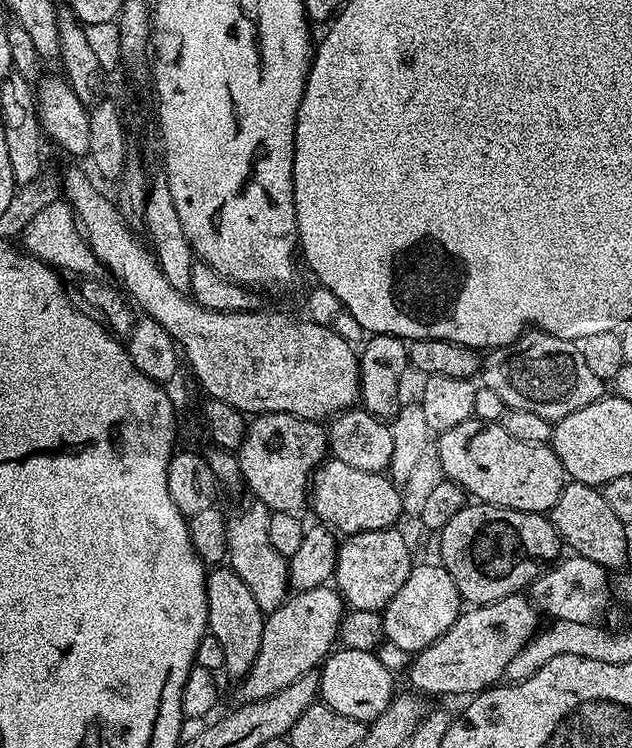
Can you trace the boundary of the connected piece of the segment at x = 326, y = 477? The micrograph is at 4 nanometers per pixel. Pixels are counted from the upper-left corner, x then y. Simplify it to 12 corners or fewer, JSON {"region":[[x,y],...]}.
{"region":[[328,458],[310,508],[350,537],[399,525],[404,500],[384,472]]}

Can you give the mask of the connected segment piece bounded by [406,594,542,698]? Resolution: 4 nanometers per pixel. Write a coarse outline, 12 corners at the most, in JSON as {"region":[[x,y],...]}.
{"region":[[517,594],[469,607],[411,657],[417,693],[491,688],[541,627]]}

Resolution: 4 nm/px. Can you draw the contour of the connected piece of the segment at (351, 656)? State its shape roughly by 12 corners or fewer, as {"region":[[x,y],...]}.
{"region":[[343,646],[318,669],[319,699],[371,722],[390,706],[394,674],[375,652]]}

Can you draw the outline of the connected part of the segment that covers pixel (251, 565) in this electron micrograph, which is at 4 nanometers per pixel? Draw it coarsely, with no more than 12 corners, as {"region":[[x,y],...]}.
{"region":[[269,510],[228,516],[228,559],[265,614],[290,595],[288,557],[266,534]]}

